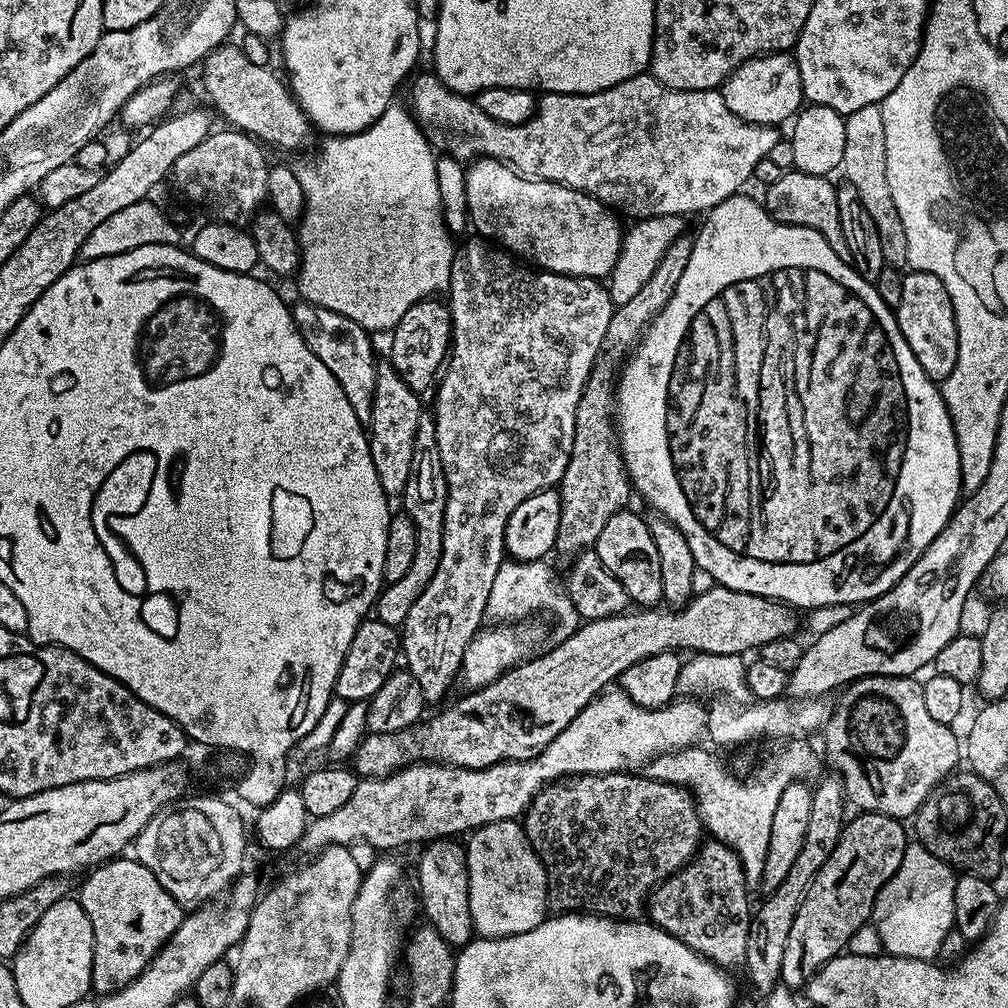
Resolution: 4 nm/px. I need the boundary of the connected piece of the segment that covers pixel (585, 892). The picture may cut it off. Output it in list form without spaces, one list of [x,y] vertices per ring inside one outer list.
[[[631,771],[603,772],[600,776],[570,776],[550,783],[533,798],[528,811],[522,817],[522,823],[526,838],[544,867],[544,873],[548,879],[548,906],[556,914],[591,914],[607,916],[613,920],[635,921],[639,917],[636,915],[639,912],[641,915],[645,911],[646,901],[652,895],[652,889],[669,876],[675,876],[680,869],[685,868],[702,843],[700,811],[696,808],[691,791],[670,782],[652,780],[647,774],[633,774]]]

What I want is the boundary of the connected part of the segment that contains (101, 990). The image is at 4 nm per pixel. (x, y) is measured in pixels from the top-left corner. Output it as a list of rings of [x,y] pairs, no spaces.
[[[113,858],[83,877],[78,899],[94,930],[92,987],[96,994],[111,994],[124,988],[160,952],[160,947],[178,930],[185,909],[135,858]]]

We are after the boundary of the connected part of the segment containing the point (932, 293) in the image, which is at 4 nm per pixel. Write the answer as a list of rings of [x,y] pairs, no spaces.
[[[905,271],[902,302],[894,311],[898,330],[902,330],[906,346],[910,346],[914,358],[918,358],[918,366],[926,370],[931,380],[944,381],[958,362],[958,330],[954,306],[950,302],[950,294],[946,294],[946,286],[942,286],[942,278],[925,272]]]

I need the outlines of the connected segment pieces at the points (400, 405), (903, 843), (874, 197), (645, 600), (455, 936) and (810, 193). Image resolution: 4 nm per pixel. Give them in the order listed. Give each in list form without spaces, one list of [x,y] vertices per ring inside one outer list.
[[[380,362],[376,366],[376,385],[374,386],[374,410],[366,425],[370,458],[378,474],[382,490],[390,498],[403,497],[406,482],[410,478],[412,459],[416,456],[414,438],[418,438],[418,422],[422,415],[420,409],[421,393],[410,390],[406,382],[393,370],[391,363]]]
[[[860,812],[856,817],[845,823],[842,834],[838,838],[838,846],[834,846],[834,854],[826,858],[826,866],[818,870],[818,874],[810,882],[804,895],[802,906],[798,906],[798,914],[792,923],[790,938],[786,946],[786,954],[782,962],[780,979],[783,987],[789,990],[803,989],[809,978],[828,960],[841,955],[847,949],[848,939],[863,924],[872,918],[872,907],[880,896],[882,886],[890,882],[890,878],[902,866],[904,852],[908,849],[910,836],[904,833],[904,828],[895,816],[878,814],[877,812]]]
[[[879,104],[862,106],[862,110],[847,113],[846,150],[842,154],[840,168],[843,179],[862,197],[862,206],[874,218],[874,230],[878,230],[878,242],[882,242],[882,258],[889,268],[903,269],[908,262],[906,230],[902,230],[902,218],[898,218],[898,206],[894,206],[894,194],[890,194],[890,182],[886,182],[886,130],[882,126],[882,110]]]
[[[628,511],[616,512],[614,518],[610,518],[610,522],[606,522],[602,534],[598,534],[594,551],[598,554],[604,569],[614,578],[618,578],[618,582],[622,582],[629,601],[633,605],[656,606],[664,599],[662,594],[662,566],[658,566],[658,549],[654,546],[654,538],[650,538],[647,519],[643,515],[640,517],[636,512]]]
[[[456,838],[429,840],[419,849],[420,861],[416,864],[418,904],[427,923],[447,944],[459,950],[474,938],[470,918],[470,886],[468,885],[468,853],[465,845]]]
[[[784,170],[778,182],[765,187],[762,193],[762,203],[770,218],[774,218],[780,224],[802,226],[822,234],[822,238],[826,238],[830,250],[834,250],[838,258],[849,259],[846,234],[842,234],[842,218],[838,215],[836,184],[829,177]]]

